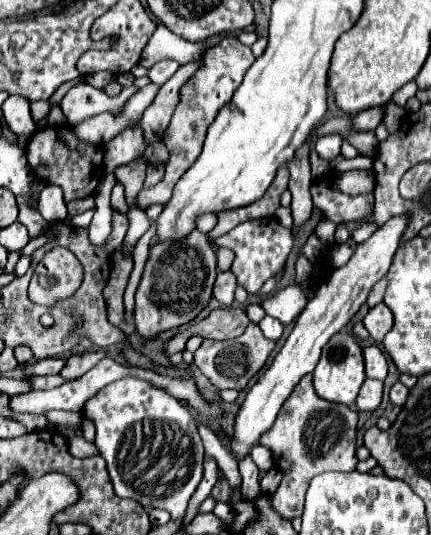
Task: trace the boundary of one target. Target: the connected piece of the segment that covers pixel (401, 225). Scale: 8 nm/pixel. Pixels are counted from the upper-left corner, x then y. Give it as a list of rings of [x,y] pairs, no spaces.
[[[394,217],[394,221],[388,221],[370,239],[360,243],[358,249],[354,251],[352,259],[344,267],[334,269],[330,273],[328,281],[324,279],[318,285],[314,299],[310,299],[306,309],[300,313],[290,337],[282,345],[280,353],[274,357],[272,367],[248,391],[248,395],[246,395],[246,399],[238,411],[234,435],[232,435],[232,451],[236,457],[250,453],[250,449],[258,443],[260,433],[264,433],[272,427],[272,421],[276,419],[286,397],[292,393],[294,385],[302,379],[302,375],[314,371],[314,367],[320,359],[322,347],[328,343],[328,339],[332,335],[336,335],[354,317],[354,313],[366,301],[370,287],[386,275],[386,271],[392,263],[392,257],[398,249],[398,243],[400,243],[404,229],[406,229],[406,217]]]

